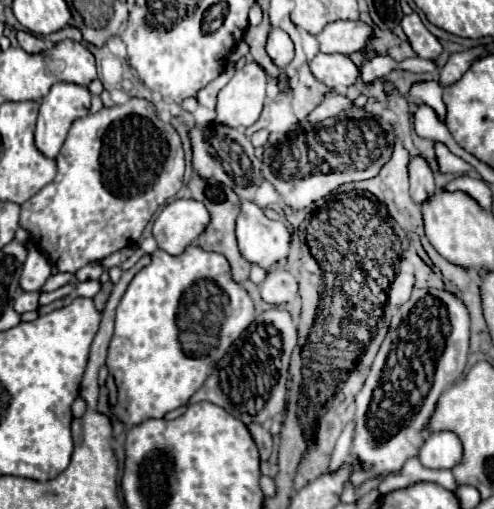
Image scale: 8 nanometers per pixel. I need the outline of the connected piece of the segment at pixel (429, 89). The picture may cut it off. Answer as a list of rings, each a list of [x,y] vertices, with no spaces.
[[[426,81],[426,83],[418,83],[412,87],[410,91],[412,99],[420,99],[422,103],[430,105],[438,115],[440,119],[444,121],[444,115],[446,115],[446,107],[442,103],[442,87],[436,83],[436,81]]]

